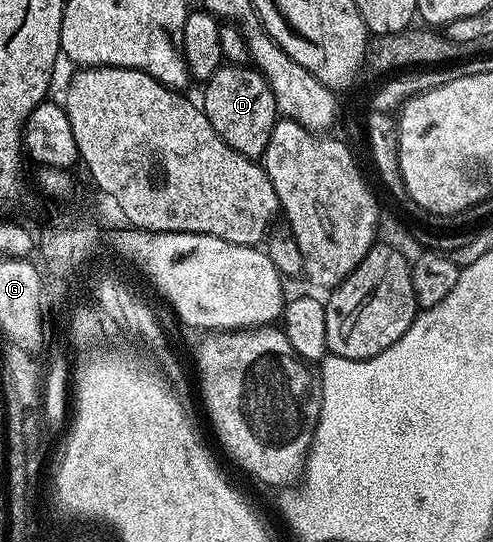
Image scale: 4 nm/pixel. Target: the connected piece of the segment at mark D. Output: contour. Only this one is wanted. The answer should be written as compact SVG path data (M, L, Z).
M223 65L216 69L216 73L212 73L210 79L205 80L203 87L206 88L202 91L200 106L203 113L208 117L212 129L216 129L216 133L222 140L232 149L236 149L236 153L240 153L244 157L255 161L261 160L268 149L268 137L272 137L272 129L280 118L280 112L276 105L276 97L272 93L272 89L268 85L266 78L253 65L244 67Z

